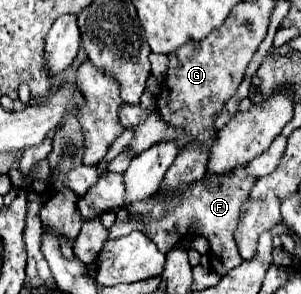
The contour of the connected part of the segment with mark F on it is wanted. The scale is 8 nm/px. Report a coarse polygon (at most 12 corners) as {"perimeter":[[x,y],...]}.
{"perimeter":[[206,176],[178,198],[118,210],[108,238],[132,230],[166,254],[190,224],[222,276],[242,262],[232,234],[256,178]]}

